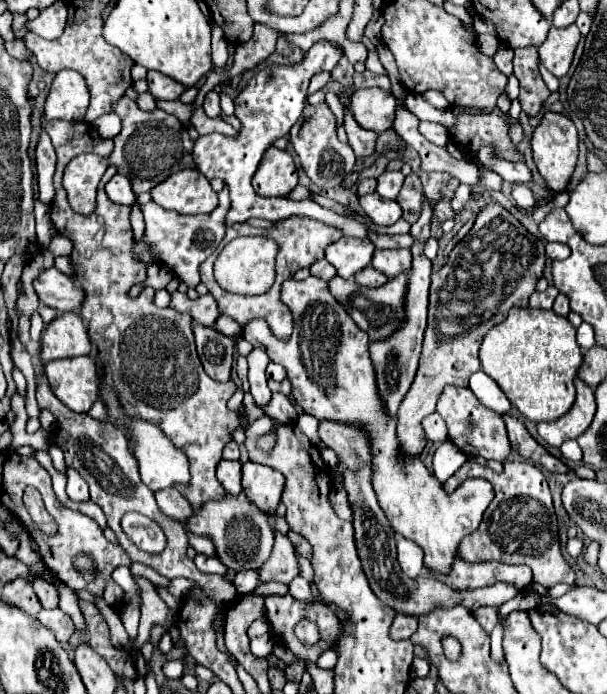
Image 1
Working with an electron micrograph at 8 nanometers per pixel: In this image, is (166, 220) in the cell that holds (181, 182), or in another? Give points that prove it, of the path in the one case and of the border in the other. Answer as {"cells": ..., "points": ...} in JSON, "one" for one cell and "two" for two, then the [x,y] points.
{"cells":"two","points":[[153,200],[159,206],[162,206],[167,210],[175,211],[177,214],[208,214],[209,212],[215,210],[215,208],[217,207],[218,194]]}

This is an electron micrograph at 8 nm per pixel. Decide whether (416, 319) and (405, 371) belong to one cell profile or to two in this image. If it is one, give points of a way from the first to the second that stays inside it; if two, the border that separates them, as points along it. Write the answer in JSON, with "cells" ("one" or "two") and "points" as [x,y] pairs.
{"cells":"one","points":[[405,345]]}

